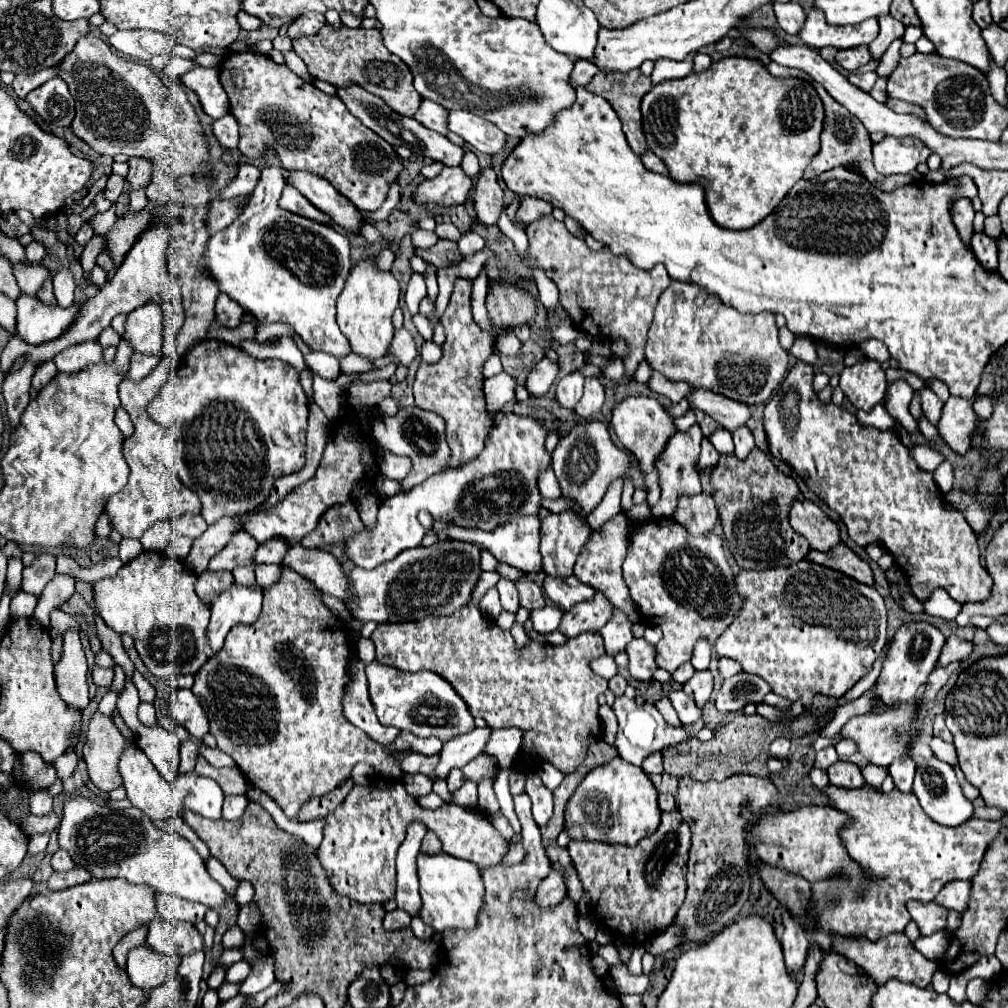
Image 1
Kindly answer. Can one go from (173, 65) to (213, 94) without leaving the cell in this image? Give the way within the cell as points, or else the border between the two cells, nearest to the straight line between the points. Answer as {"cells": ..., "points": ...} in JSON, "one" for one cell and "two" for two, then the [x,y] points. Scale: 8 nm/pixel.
{"cells":"two","points":[[177,81],[177,79],[180,76],[182,76],[182,74],[188,73],[190,70],[193,70],[194,68],[200,66]]}

